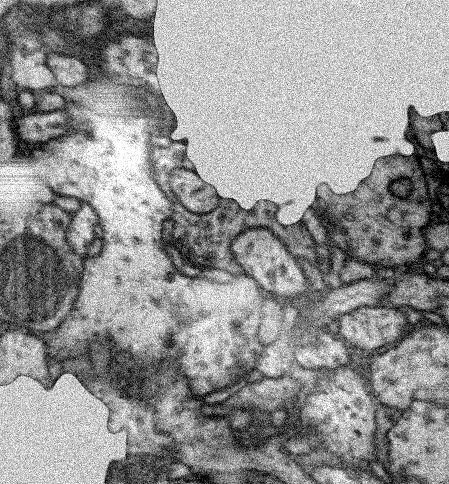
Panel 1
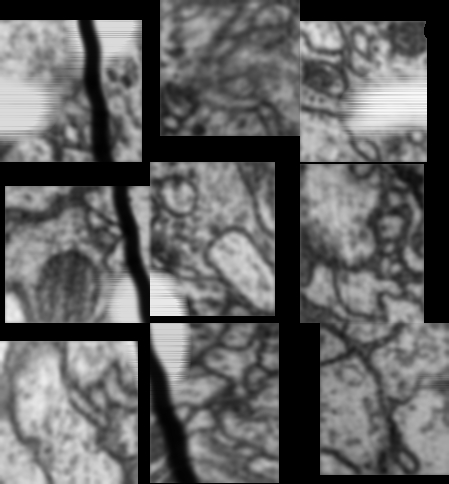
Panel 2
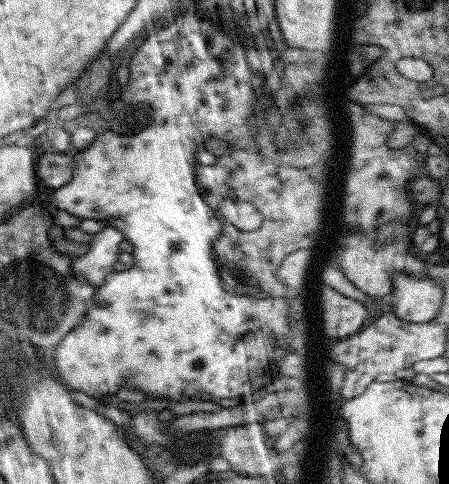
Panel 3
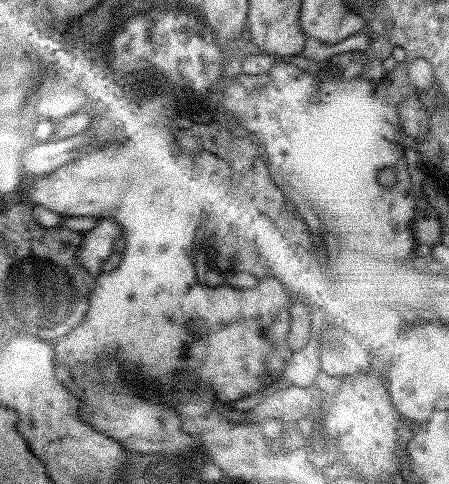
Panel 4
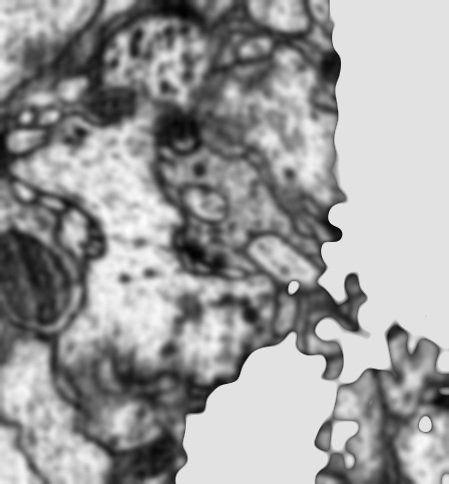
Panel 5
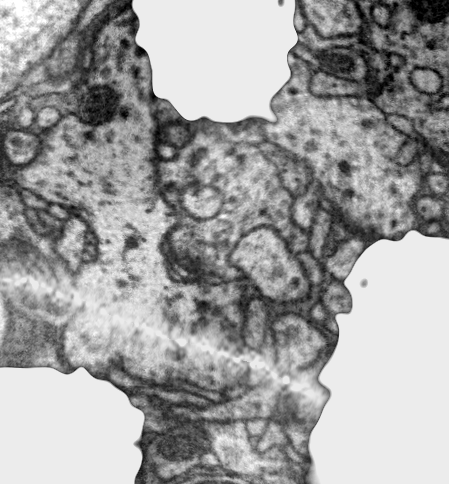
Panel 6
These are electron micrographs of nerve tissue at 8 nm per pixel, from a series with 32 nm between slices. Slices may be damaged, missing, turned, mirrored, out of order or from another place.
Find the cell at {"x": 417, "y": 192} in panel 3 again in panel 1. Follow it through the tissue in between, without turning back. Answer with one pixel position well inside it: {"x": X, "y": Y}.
{"x": 440, "y": 236}

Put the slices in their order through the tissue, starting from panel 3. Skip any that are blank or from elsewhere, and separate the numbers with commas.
3, 6, 2, 5, 4, 1

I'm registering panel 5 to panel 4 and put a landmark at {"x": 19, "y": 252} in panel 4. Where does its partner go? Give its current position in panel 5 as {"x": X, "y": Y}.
{"x": 1, "y": 229}

